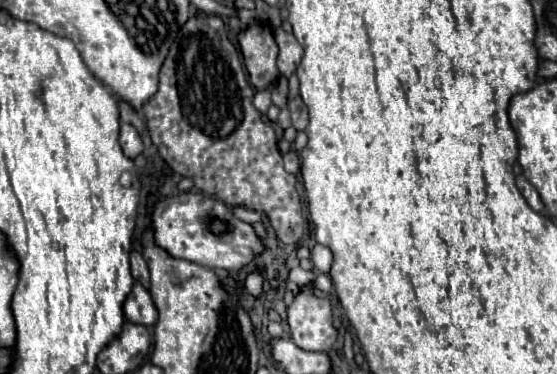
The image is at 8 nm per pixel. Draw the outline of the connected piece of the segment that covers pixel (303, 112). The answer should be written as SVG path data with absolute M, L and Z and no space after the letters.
M297 95L295 99L291 99L289 101L289 111L291 111L291 119L293 119L293 127L297 129L297 131L301 131L301 129L305 129L307 127L307 121L309 121L309 117L307 117L307 107L305 107L305 103L303 103L303 99Z

